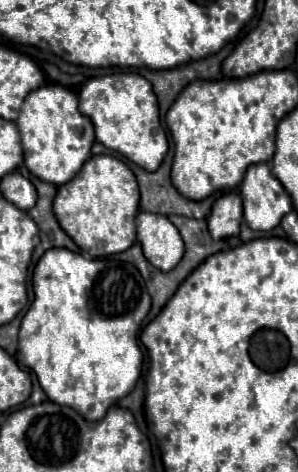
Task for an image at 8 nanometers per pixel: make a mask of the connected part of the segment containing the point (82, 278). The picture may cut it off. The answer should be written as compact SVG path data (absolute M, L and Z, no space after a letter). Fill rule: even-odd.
M51 248L39 258L39 262L33 270L33 294L35 294L33 302L31 302L29 310L25 312L25 316L21 320L21 328L19 328L17 360L37 374L37 380L39 380L41 388L45 390L45 394L49 396L49 400L53 400L57 404L63 404L63 406L69 406L69 408L75 408L85 420L101 420L105 416L105 412L119 398L127 396L133 390L133 386L135 386L135 382L141 374L141 368L143 368L143 352L141 352L141 346L139 346L139 328L141 328L141 322L147 318L147 314L151 310L151 296L147 292L145 280L141 278L139 270L129 262L121 262L117 258L89 258L85 254L71 252L67 248Z

